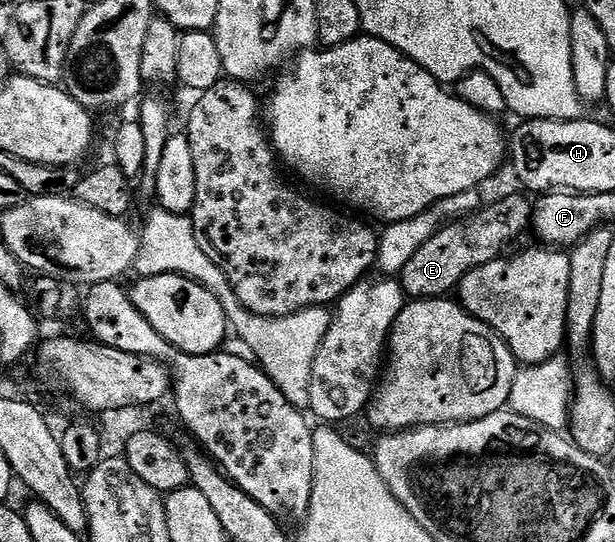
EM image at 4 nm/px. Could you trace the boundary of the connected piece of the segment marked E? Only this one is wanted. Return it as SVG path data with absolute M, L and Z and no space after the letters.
M504 197L501 201L494 202L493 205L486 205L487 204L479 211L465 216L463 218L464 225L456 225L460 223L445 224L425 245L418 247L418 251L414 251L414 256L410 259L410 263L406 263L406 267L398 274L398 280L409 298L447 298L449 294L451 294L448 292L450 292L451 289L453 292L453 290L459 286L461 279L463 279L469 271L497 260L497 258L503 254L500 252L502 252L515 237L522 236L524 228L527 230L531 224L533 202L531 200L527 201L524 197Z

